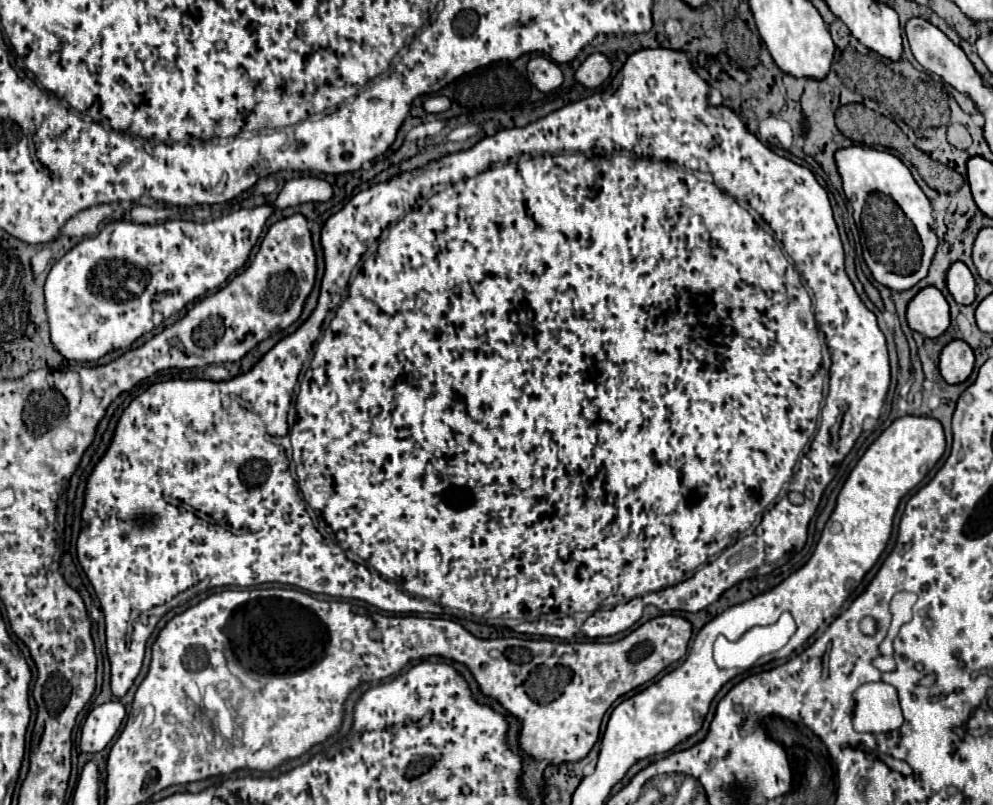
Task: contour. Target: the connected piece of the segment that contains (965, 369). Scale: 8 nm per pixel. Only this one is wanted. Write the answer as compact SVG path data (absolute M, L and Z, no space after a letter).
M961 339L949 341L939 355L939 371L947 383L961 383L973 371L973 351Z

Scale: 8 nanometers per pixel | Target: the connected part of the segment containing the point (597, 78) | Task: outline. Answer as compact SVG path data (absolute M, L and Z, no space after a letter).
M603 53L589 55L575 71L575 81L587 89L597 89L611 75L611 63Z

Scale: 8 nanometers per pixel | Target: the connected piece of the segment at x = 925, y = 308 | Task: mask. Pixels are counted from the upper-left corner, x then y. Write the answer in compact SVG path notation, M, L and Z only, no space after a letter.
M923 287L907 305L907 323L925 337L939 337L949 327L949 305L939 289Z

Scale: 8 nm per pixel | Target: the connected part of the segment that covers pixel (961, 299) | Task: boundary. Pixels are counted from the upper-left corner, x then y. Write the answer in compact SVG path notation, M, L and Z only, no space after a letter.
M955 261L947 269L947 289L957 303L961 303L961 305L973 303L973 299L975 299L975 279L973 279L969 267L963 261Z

